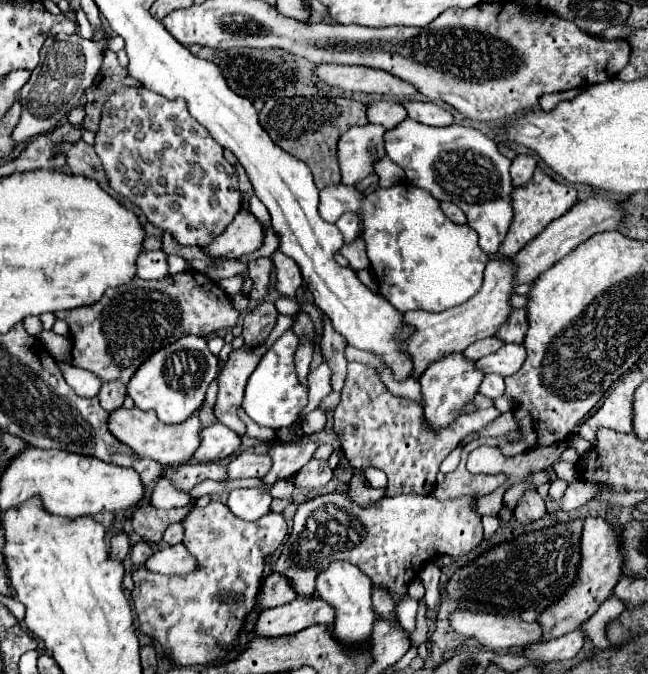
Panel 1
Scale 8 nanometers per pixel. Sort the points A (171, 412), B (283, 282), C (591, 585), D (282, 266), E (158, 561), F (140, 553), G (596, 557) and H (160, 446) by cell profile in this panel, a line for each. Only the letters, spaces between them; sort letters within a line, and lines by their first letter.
A
B D
C G
E
F
H

